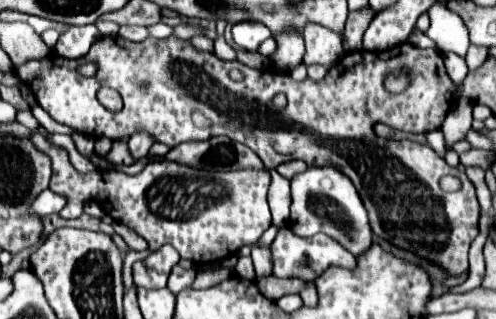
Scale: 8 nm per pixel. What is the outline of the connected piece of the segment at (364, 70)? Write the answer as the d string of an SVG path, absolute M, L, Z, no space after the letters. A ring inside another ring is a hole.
M108 36L108 38L98 38L84 58L64 60L54 54L46 58L46 62L26 62L16 72L26 84L30 84L30 88L34 88L38 104L56 122L66 124L76 132L92 138L106 136L110 140L124 140L136 132L150 132L156 142L174 148L182 142L206 140L210 136L224 134L254 150L268 170L296 158L304 160L308 166L334 166L354 182L368 210L372 232L378 238L384 238L392 246L414 252L418 258L440 266L448 276L462 276L468 272L468 250L472 240L478 236L478 216L480 216L474 184L466 178L464 172L458 172L456 168L448 166L446 160L442 160L430 146L418 142L384 140L374 132L376 122L390 124L392 128L398 130L424 132L424 134L440 128L448 106L452 106L454 102L456 86L448 78L442 54L438 50L432 48L422 50L408 42L394 46L386 52L356 50L344 54L328 70L322 82L312 82L308 78L304 82L296 82L290 78L290 74L274 74L270 68L254 70L238 60L224 62L212 52L198 52L192 48L188 40L178 40L174 36L166 40L148 38L138 44L128 42L120 36ZM88 62L98 66L98 72L92 78L86 78L78 72L78 66ZM232 68L238 68L244 74L244 80L232 80L230 78ZM392 72L406 72L410 76L408 88L400 94L392 94L384 88L384 76ZM142 80L148 82L148 88L144 92L138 88ZM100 86L108 86L120 92L124 100L124 108L120 112L110 112L98 102L96 92ZM278 92L284 92L288 98L288 106L284 110L276 110L270 102L272 96ZM194 112L202 114L206 120L194 120ZM442 176L456 176L462 182L462 188L456 192L442 190L440 188Z

